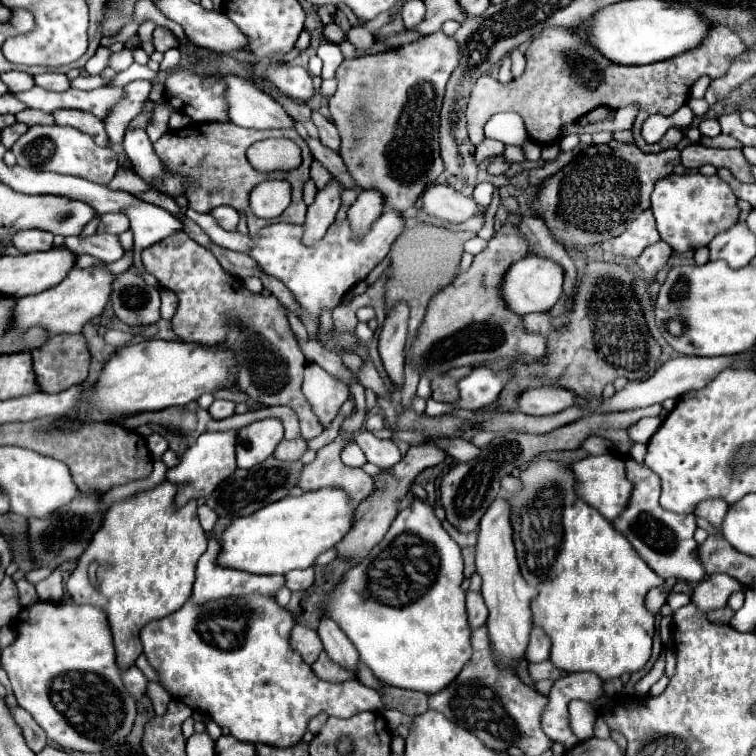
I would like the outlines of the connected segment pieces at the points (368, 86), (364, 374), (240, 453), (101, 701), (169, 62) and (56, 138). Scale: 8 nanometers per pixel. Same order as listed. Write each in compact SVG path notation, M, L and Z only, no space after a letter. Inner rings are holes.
M437 31L399 49L343 61L335 73L339 85L329 99L329 111L341 137L339 155L357 185L381 191L385 205L403 219L425 187L435 183L443 173L443 159L439 155L439 111L445 85L457 61L459 45L455 37ZM359 111L369 113L369 125L359 139L355 139L351 117Z
M367 364L358 373L360 384L367 389L371 389L376 395L391 397L387 387L381 379L374 366Z
M267 417L245 425L237 433L237 467L251 469L269 457L283 439L283 425L277 417Z
M39 601L23 607L15 621L15 631L17 639L3 649L1 667L9 675L19 707L31 713L37 725L41 725L47 733L47 739L55 741L63 749L101 753L129 735L135 721L135 699L121 681L105 611L91 605L59 605Z
M178 48L166 51L161 61L161 71L173 71L179 67L181 61L181 52Z
M61 125L29 127L29 131L17 139L11 151L17 157L17 165L21 167L37 169L37 171L51 171L51 173L61 173L61 175L75 175L75 177L83 177L99 185L107 185L119 167L119 155L113 149L109 147L101 149L99 145L95 145L93 137L73 127L61 127Z

